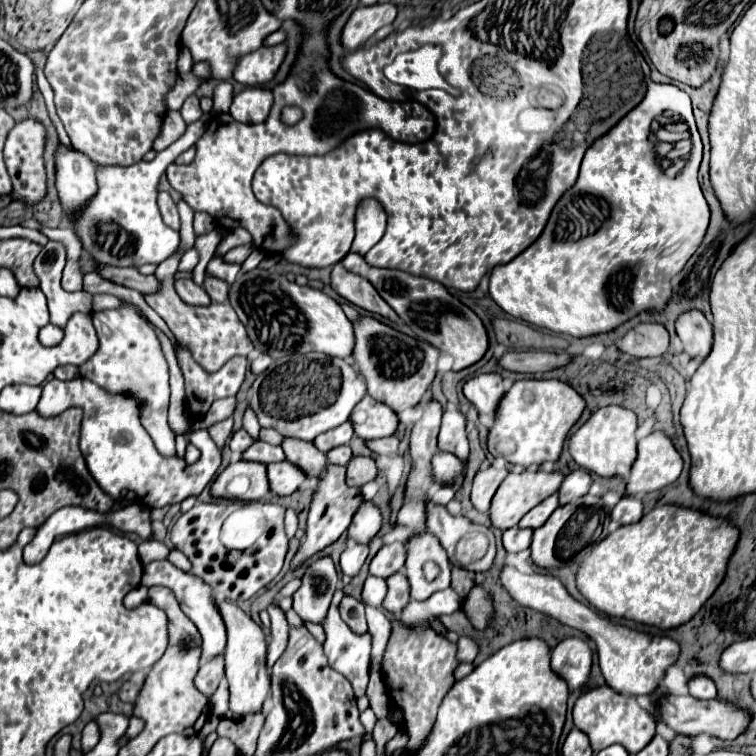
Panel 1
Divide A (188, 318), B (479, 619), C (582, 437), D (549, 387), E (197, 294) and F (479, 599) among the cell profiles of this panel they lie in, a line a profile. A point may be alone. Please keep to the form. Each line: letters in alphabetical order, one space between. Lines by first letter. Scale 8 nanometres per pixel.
A
B F
C
D
E

